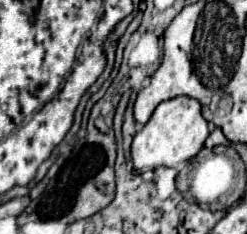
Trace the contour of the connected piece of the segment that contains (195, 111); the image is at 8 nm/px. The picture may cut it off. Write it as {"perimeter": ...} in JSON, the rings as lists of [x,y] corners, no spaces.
{"perimeter":[[[174,97],[160,103],[150,121],[144,125],[142,131],[136,133],[132,141],[130,153],[132,153],[134,173],[144,173],[148,169],[158,169],[158,167],[178,167],[182,163],[192,161],[204,147],[208,133],[210,133],[208,121],[202,117],[200,103],[196,99]]]}

